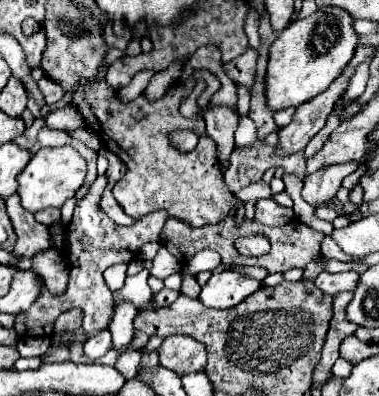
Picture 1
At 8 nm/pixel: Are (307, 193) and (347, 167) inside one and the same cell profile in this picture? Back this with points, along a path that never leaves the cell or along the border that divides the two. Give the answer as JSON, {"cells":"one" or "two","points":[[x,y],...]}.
{"cells":"one","points":[[318,196],[326,181]]}

